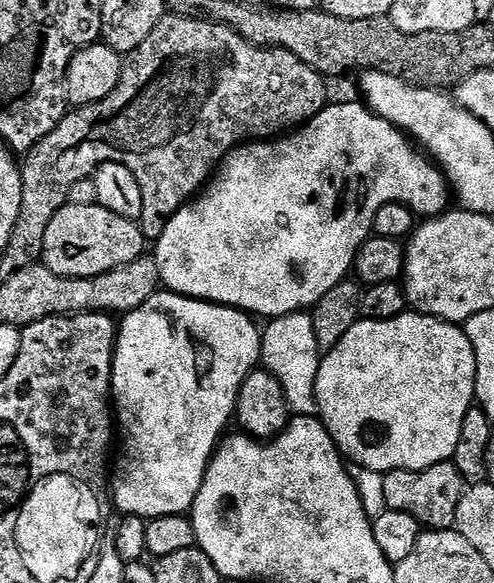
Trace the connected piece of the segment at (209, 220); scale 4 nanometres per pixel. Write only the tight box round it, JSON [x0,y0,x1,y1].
[152,102,452,320]

